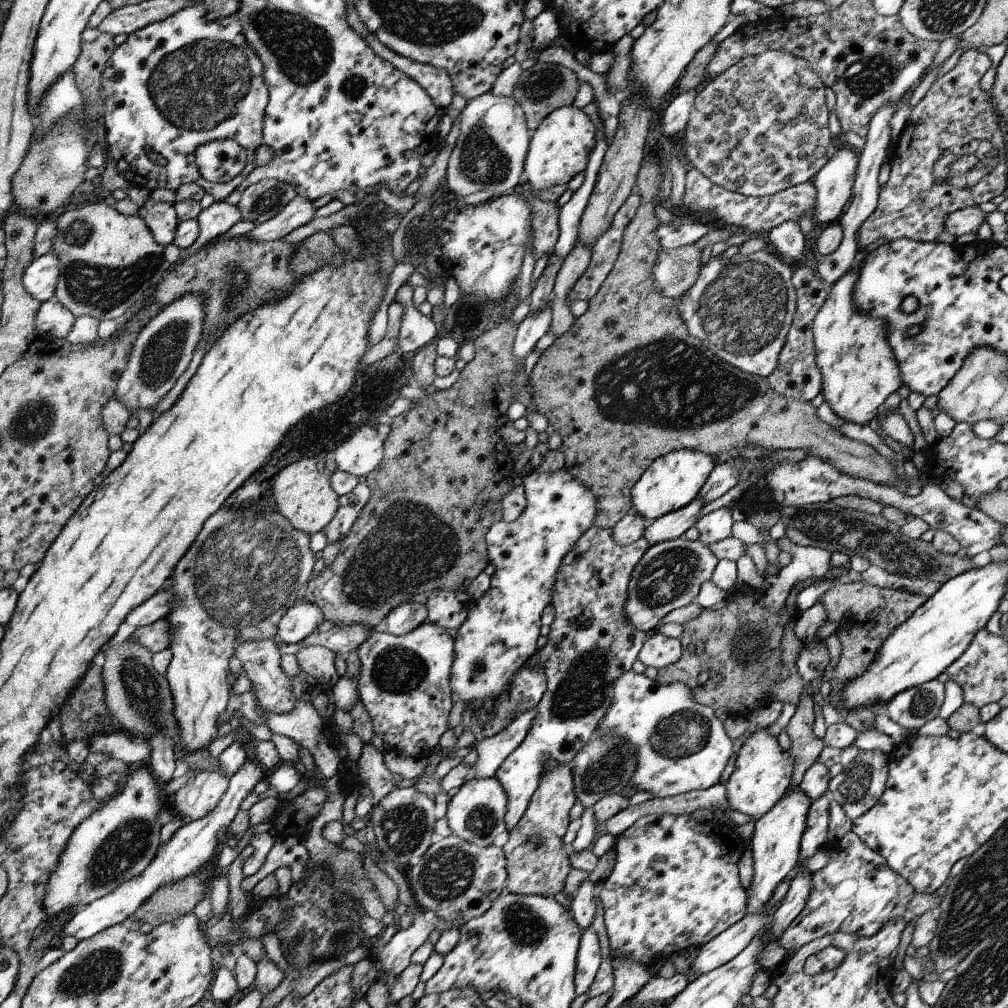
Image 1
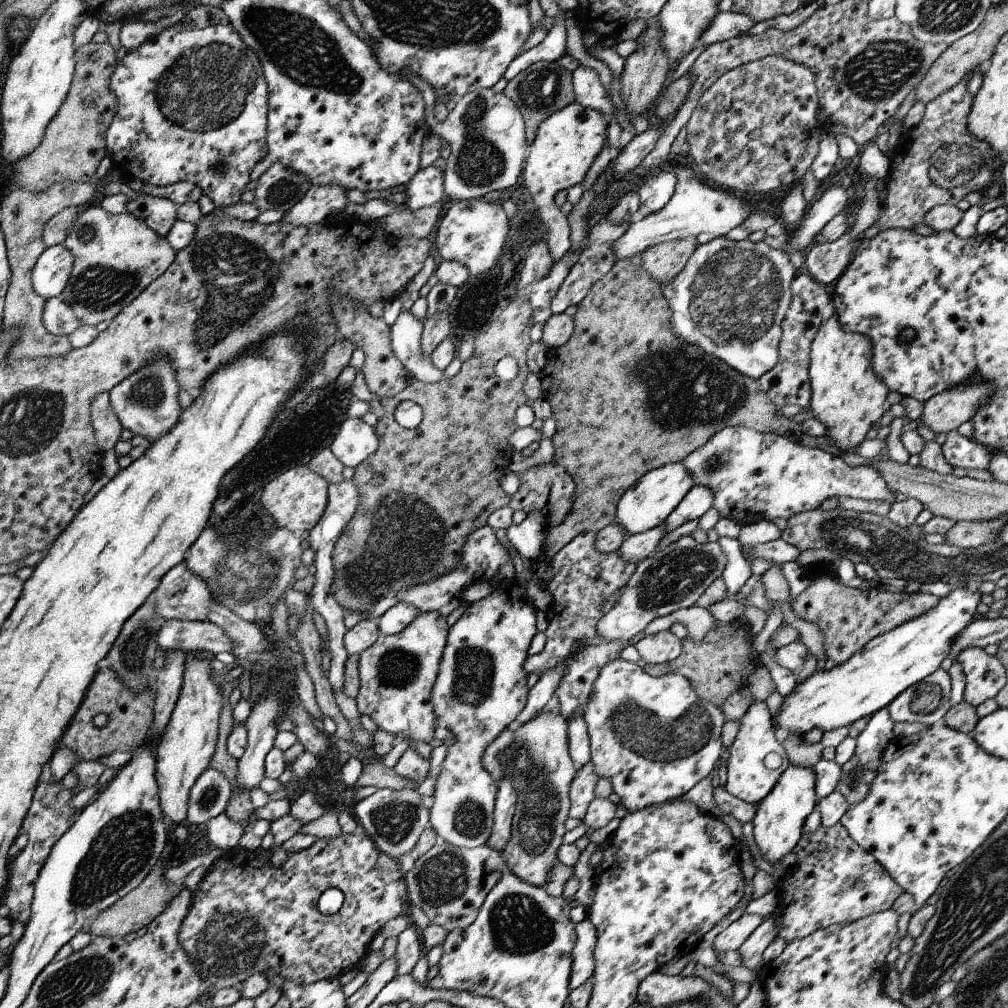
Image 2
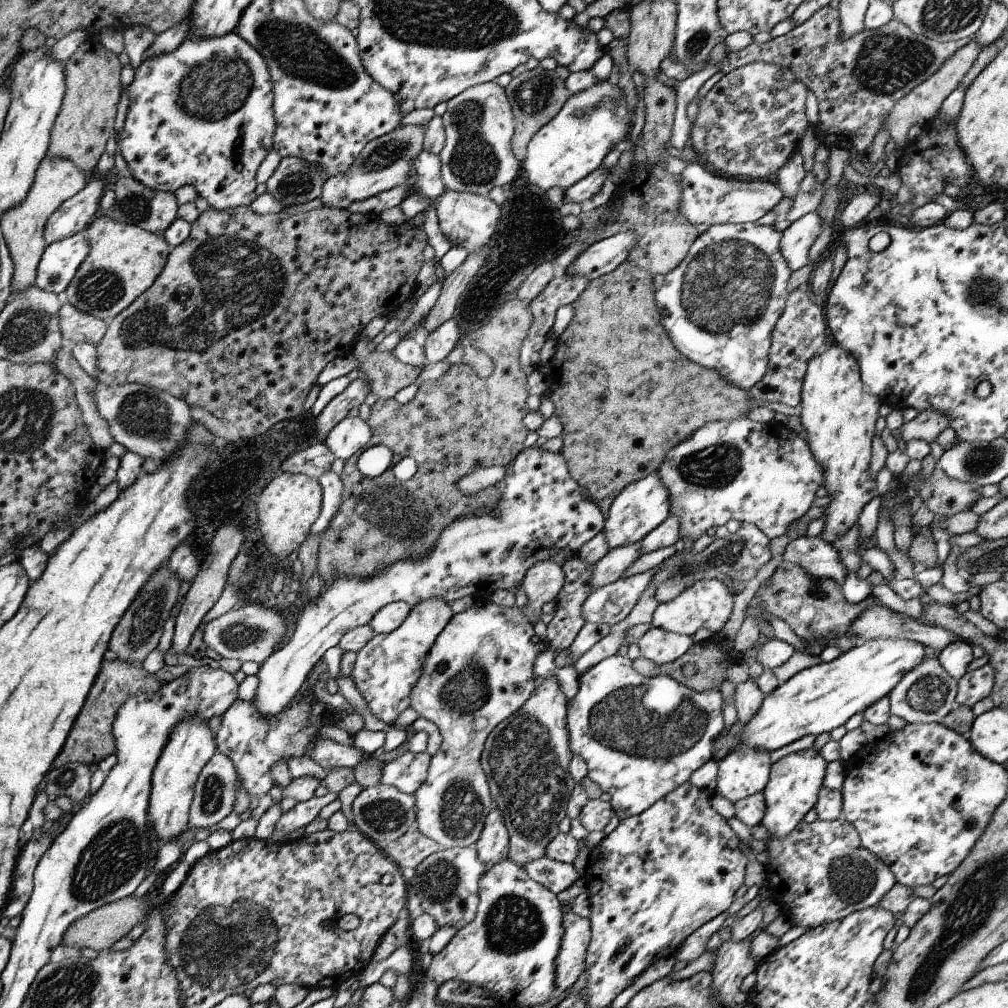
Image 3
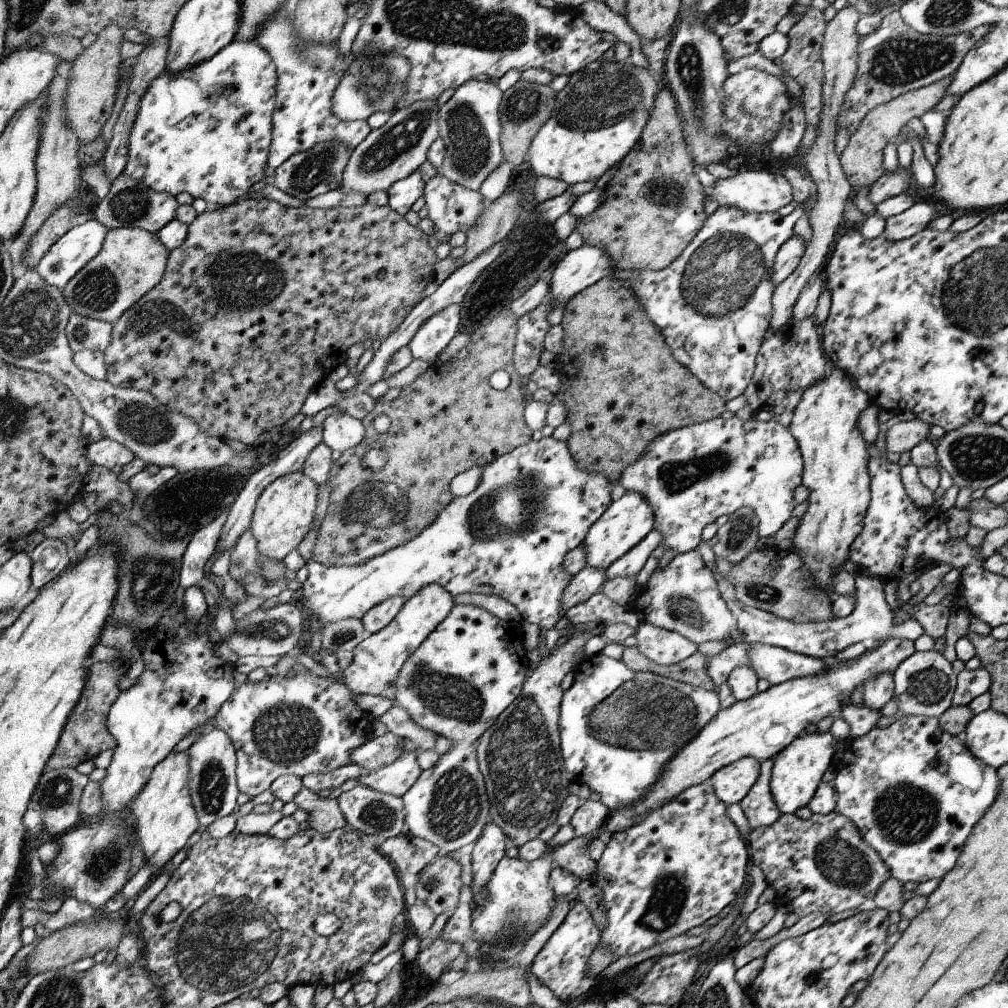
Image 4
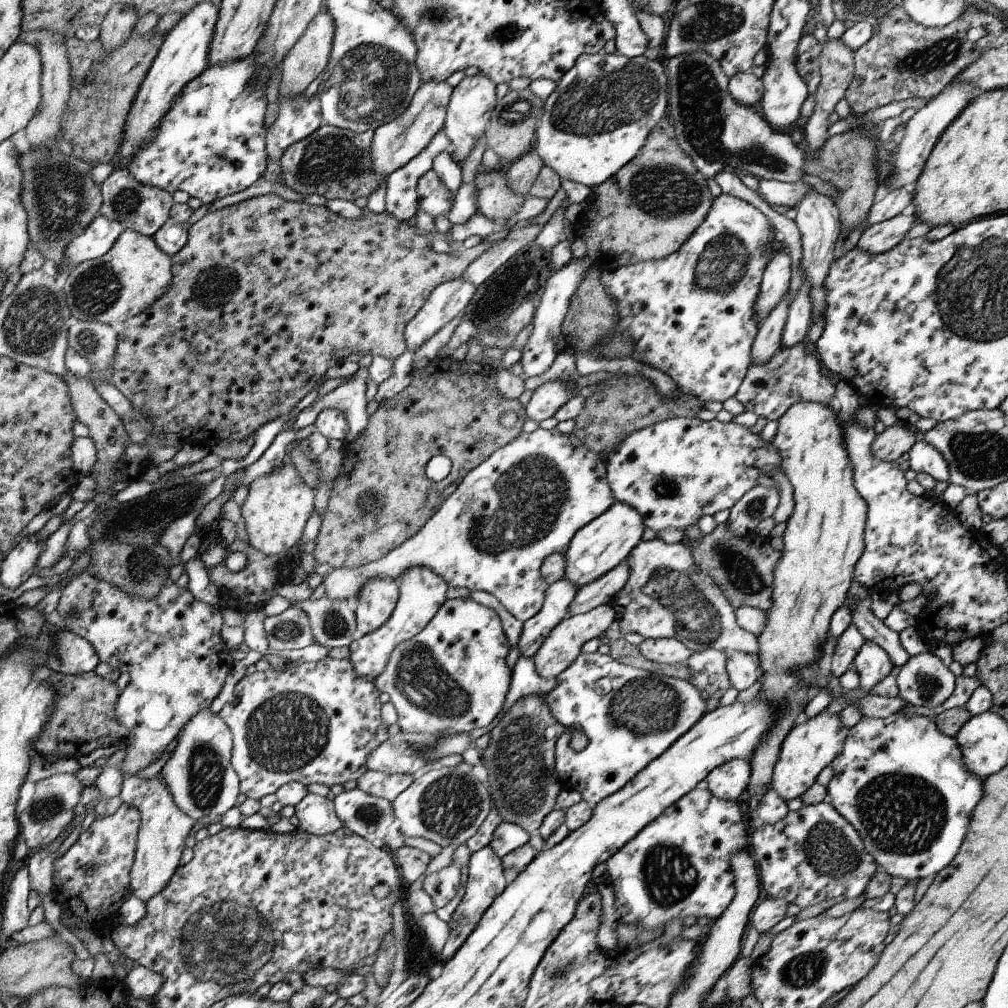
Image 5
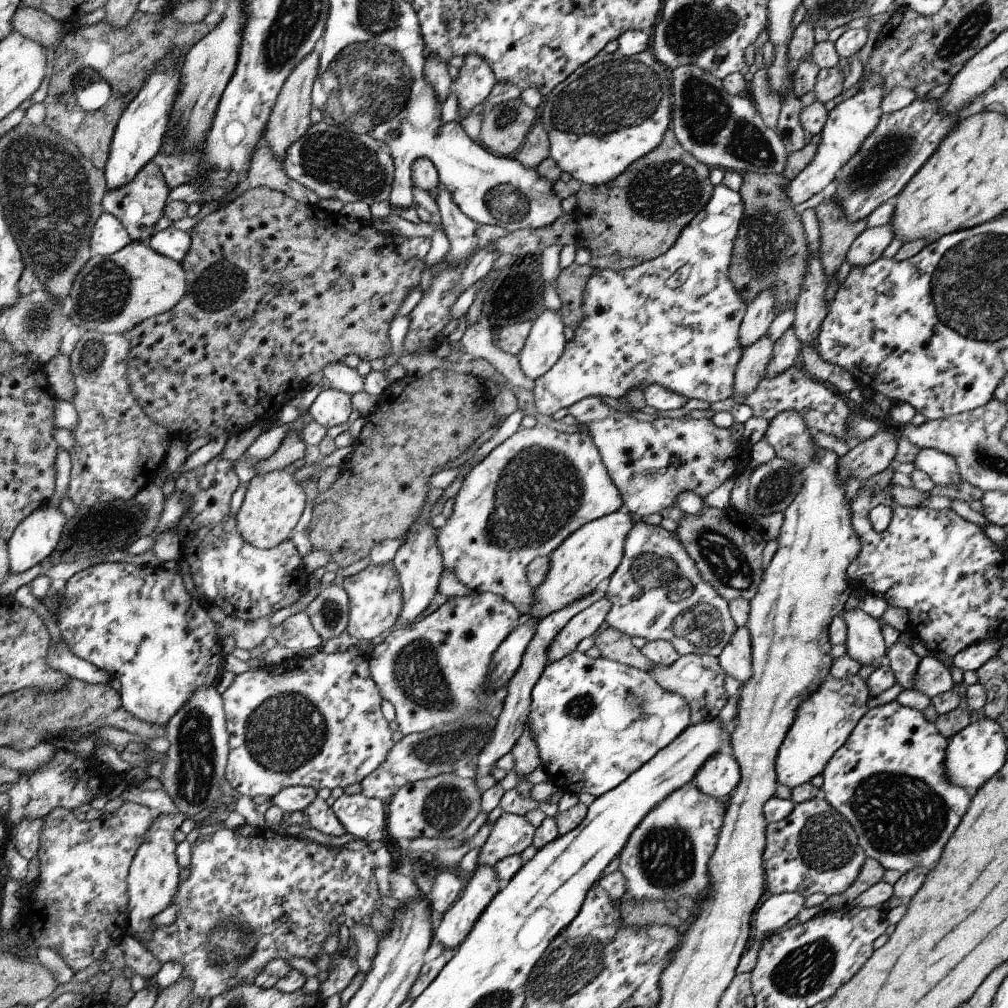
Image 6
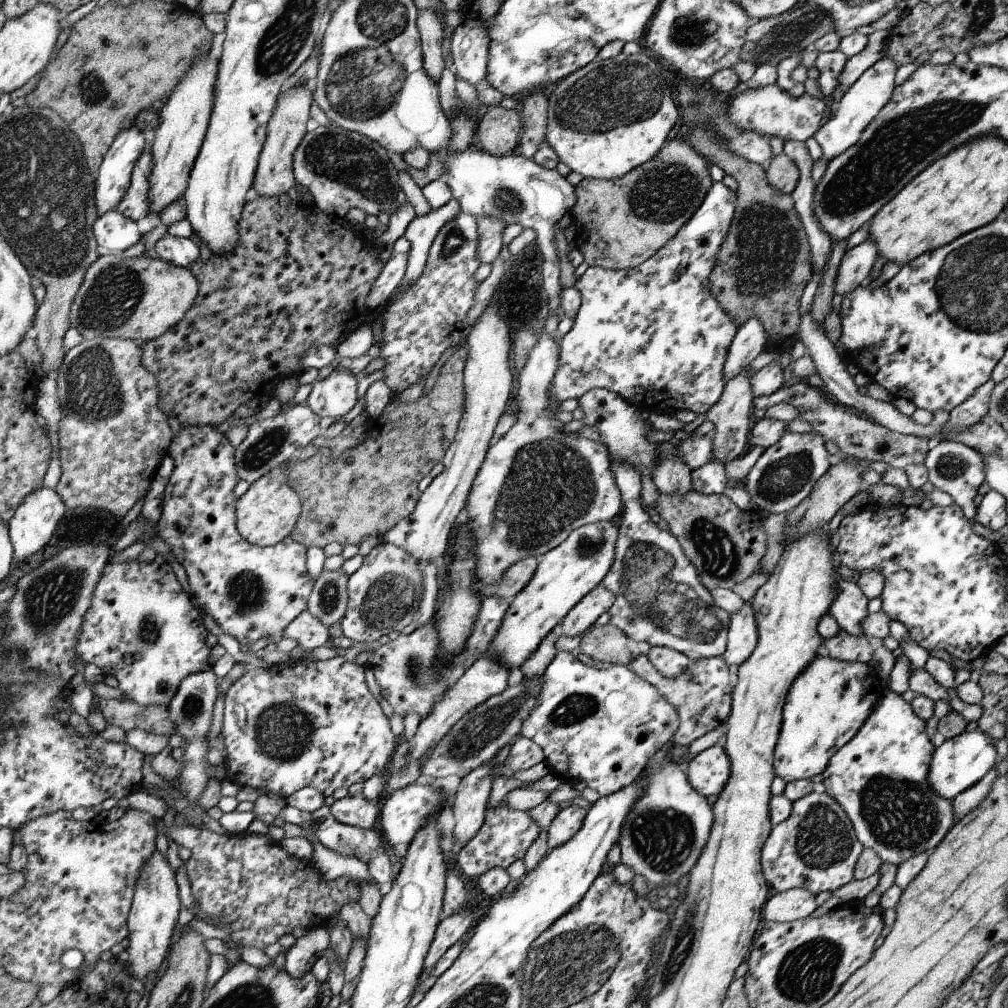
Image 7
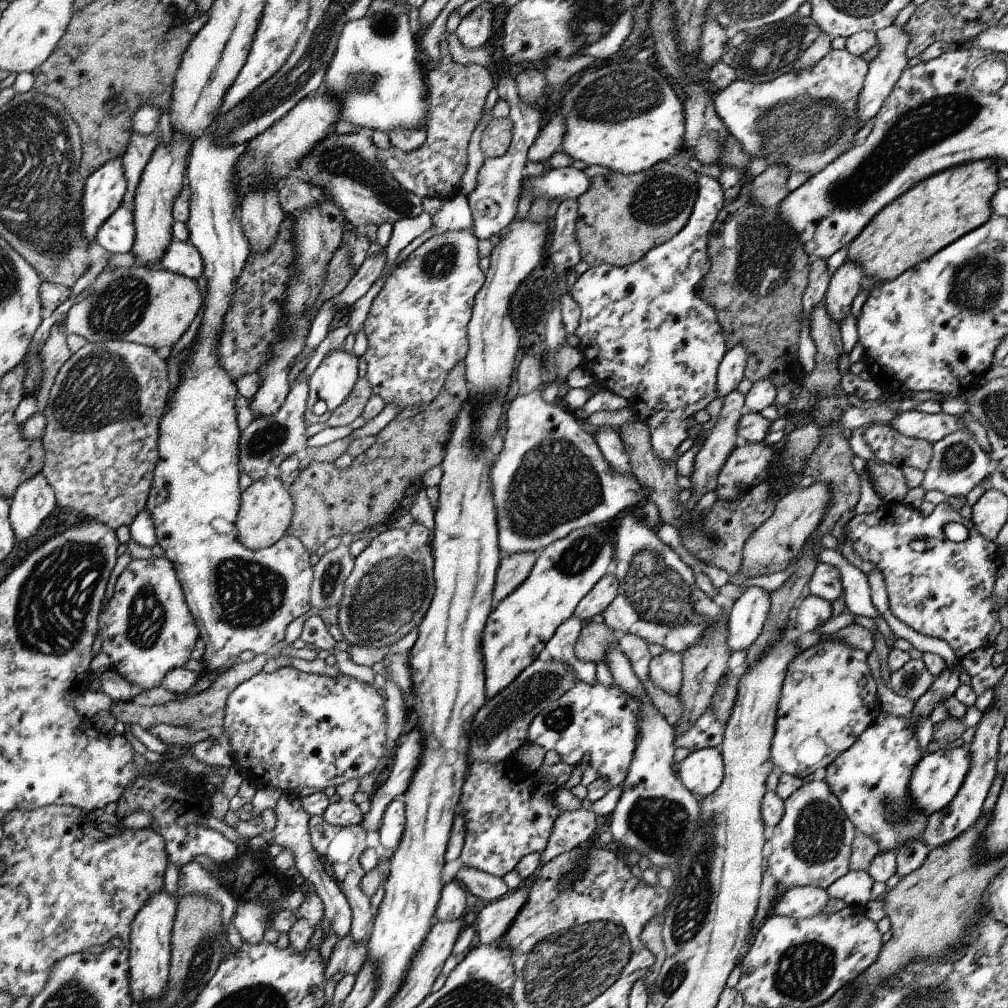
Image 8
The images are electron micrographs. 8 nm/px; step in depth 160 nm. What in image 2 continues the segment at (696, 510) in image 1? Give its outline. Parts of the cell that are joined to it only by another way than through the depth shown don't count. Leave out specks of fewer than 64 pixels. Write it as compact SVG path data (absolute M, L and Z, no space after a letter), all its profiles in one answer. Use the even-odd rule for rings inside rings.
M666 524L643 533L630 535L624 539L617 553L623 561L637 565L650 556L650 552L658 546L659 540L662 540L662 537L666 535L665 526Z

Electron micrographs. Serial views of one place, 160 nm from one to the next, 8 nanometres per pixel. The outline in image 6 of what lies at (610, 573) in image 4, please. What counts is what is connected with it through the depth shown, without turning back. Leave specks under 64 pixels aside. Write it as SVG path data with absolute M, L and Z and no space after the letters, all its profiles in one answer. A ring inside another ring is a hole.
M604 588L595 589L591 594L586 594L586 596L578 598L576 602L572 602L569 606L564 606L561 610L556 610L556 612L550 614L547 618L542 618L538 623L536 634L534 634L534 638L530 640L530 644L528 644L528 648L526 648L526 652L524 652L520 668L518 668L514 677L508 682L508 688L506 688L508 694L506 694L506 699L503 702L502 713L497 719L497 725L492 734L492 738L490 738L490 742L484 746L482 753L475 761L477 763L476 768L478 768L475 778L476 782L478 782L478 790L480 790L480 792L487 792L497 784L494 776L492 776L492 770L496 768L496 762L498 762L502 756L512 751L516 740L518 740L518 738L522 736L522 732L524 732L524 724L527 722L531 712L531 693L546 669L548 648L550 648L552 640L556 638L556 634L558 634L576 614L588 608L588 606L592 606L594 602L598 602L600 598L604 598L606 594L607 591L604 590Z

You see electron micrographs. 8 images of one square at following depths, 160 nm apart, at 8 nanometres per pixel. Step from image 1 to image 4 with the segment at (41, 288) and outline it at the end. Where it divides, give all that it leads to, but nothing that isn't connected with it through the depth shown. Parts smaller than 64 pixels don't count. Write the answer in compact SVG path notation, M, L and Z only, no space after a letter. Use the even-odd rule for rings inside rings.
M96 218L70 229L48 249L48 252L35 269L48 284L62 290L72 277L76 276L80 270L84 269L101 252L109 230L110 228L98 222Z

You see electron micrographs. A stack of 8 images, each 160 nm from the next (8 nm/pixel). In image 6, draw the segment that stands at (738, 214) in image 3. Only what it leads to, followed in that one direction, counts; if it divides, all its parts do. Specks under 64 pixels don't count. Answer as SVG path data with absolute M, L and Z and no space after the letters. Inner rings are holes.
M872 74L864 80L864 84L860 86L860 90L856 92L854 98L844 99L829 111L826 125L820 134L820 144L817 145L816 156L808 167L788 184L788 198L793 205L806 202L826 188L835 179L838 170L848 164L848 160L860 150L862 142L876 130L883 114L882 90L884 90L884 80L878 74Z

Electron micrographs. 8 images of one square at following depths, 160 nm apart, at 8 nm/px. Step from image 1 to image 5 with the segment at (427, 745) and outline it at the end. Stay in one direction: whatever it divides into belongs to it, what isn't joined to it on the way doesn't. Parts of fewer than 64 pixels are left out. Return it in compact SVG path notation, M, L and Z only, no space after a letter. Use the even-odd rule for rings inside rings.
M426 566L406 570L406 574L402 574L396 584L401 590L401 595L397 602L397 609L394 610L389 621L374 633L358 635L348 647L350 662L353 664L358 676L364 676L364 678L372 680L373 683L386 670L386 666L390 662L390 654L394 654L394 650L400 646L400 642L412 640L422 630L425 630L430 620L440 610L440 606L447 600L446 592L448 592L449 584ZM368 770L363 777L358 778L357 788L371 796L393 802L412 784L413 780L408 774L387 774Z

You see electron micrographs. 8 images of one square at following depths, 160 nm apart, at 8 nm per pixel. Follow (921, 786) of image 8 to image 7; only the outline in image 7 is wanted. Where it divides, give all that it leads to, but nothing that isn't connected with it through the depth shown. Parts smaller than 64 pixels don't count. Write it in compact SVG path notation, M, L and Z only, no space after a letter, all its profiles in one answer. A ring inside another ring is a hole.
M977 729L974 732L965 731L955 738L946 740L942 746L936 748L930 760L928 782L938 796L954 799L958 794L976 785L976 782L980 782L980 778L984 778L999 761L1000 757L992 736Z

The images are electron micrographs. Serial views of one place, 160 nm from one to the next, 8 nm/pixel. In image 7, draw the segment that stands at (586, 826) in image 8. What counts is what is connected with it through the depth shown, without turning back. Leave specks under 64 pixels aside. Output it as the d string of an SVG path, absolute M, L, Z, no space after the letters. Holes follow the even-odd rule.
M576 805L564 808L554 816L548 828L549 850L566 844L585 822L587 811Z

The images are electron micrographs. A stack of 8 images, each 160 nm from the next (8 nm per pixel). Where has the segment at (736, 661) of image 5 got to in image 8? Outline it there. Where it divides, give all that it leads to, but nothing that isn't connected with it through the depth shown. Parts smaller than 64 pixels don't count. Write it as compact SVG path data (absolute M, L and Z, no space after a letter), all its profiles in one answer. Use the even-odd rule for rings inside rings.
M752 586L736 600L726 626L726 644L731 653L748 650L762 634L771 606L768 597L765 590Z

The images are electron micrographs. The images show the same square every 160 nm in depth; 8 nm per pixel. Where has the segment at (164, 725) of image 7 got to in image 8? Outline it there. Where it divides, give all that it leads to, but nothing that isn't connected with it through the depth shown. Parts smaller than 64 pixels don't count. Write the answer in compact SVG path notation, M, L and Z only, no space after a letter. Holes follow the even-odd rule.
M274 648L266 653L256 655L250 662L239 663L238 666L232 666L226 670L224 674L216 679L215 682L204 692L200 692L193 697L186 697L184 700L176 700L175 702L165 702L164 704L156 704L154 706L139 706L133 702L114 702L110 713L124 723L124 725L140 725L145 731L159 724L167 724L175 727L187 727L196 731L201 731L208 728L213 728L215 731L222 729L224 725L224 712L228 701L228 696L236 690L238 684L242 684L246 680L256 676L261 671L265 670L265 665L270 658L279 656L279 652Z

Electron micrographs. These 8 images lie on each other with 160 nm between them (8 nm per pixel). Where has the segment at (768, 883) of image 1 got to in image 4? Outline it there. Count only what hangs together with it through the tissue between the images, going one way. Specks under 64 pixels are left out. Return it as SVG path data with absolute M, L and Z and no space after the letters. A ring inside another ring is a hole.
M802 731L788 746L785 746L776 756L773 761L773 769L771 770L771 793L774 797L777 809L780 814L795 814L796 810L806 806L814 796L818 785L822 782L824 772L828 770L833 762L834 754L837 749L839 740L834 738L834 735L828 731L815 731L811 734Z

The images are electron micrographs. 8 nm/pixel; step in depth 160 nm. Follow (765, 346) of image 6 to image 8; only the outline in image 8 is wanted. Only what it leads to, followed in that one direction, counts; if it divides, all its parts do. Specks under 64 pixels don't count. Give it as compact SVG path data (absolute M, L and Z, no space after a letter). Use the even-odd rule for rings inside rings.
M737 390L730 392L722 398L723 405L720 413L716 416L716 426L712 428L712 433L706 438L694 460L694 470L692 470L692 476L690 476L693 500L697 500L702 494L706 494L706 492L716 490L718 474L721 474L724 462L728 460L728 456L734 452L734 448L741 442L738 437L738 422L740 422L740 418L744 414L749 413L745 406L745 398L746 396Z

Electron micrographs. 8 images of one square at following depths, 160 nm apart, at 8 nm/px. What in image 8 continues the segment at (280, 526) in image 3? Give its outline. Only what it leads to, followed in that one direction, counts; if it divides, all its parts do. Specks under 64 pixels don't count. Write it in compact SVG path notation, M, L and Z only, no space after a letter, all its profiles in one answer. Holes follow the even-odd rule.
M267 475L256 480L242 494L241 513L238 514L238 539L250 549L266 549L281 541L293 522L295 507L292 496L280 478Z

